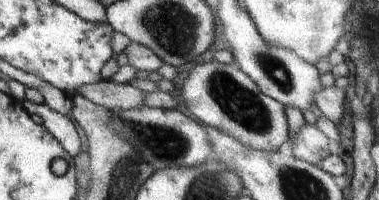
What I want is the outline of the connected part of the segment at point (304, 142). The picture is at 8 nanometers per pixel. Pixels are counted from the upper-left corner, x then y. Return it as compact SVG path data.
M305 124L294 136L292 152L297 159L318 167L324 158L331 155L328 150L328 143L328 138L317 126Z

